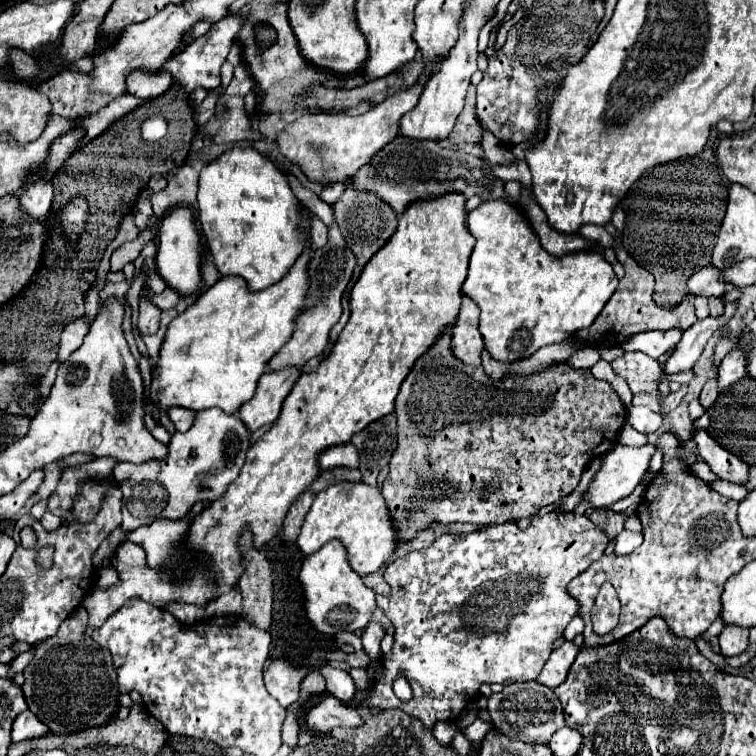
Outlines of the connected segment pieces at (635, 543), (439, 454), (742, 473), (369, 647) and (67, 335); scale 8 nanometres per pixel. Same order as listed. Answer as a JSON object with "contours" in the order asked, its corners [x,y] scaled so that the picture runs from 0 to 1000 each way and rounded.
{"contours":[[[[824,702],[821,708],[813,710],[813,731],[816,734],[829,734],[837,726],[843,726],[851,718],[851,705],[837,705],[837,702]]],[[[591,433],[581,446],[578,454],[573,454],[573,459],[567,459],[567,464],[562,464],[562,470],[557,470],[541,499],[536,499],[528,522],[522,528],[522,549],[525,549],[525,594],[515,610],[515,631],[509,634],[509,639],[504,642],[507,657],[512,663],[512,671],[517,676],[517,684],[522,689],[522,697],[528,702],[528,713],[538,716],[546,713],[552,702],[570,697],[573,692],[597,692],[597,689],[610,689],[610,692],[631,692],[631,694],[652,694],[652,692],[668,692],[673,687],[689,687],[689,684],[702,684],[708,679],[713,679],[716,671],[734,665],[742,655],[755,652],[769,634],[771,620],[792,602],[803,599],[811,586],[816,586],[819,570],[827,562],[827,549],[829,541],[827,536],[819,530],[816,520],[811,517],[811,512],[803,504],[792,504],[784,499],[784,493],[779,488],[758,488],[753,480],[734,480],[731,485],[724,485],[721,491],[713,491],[710,496],[671,496],[665,501],[649,501],[647,496],[642,496],[639,485],[626,485],[618,480],[610,480],[604,472],[599,472],[599,462],[597,462],[597,433]]],[[[922,567],[917,575],[925,602],[938,612],[940,623],[948,626],[954,634],[970,636],[970,639],[985,639],[991,628],[991,615],[983,612],[978,604],[964,599],[959,591],[954,591],[935,567]]],[[[488,824],[485,832],[478,840],[478,845],[480,845],[480,861],[488,866],[488,872],[493,877],[499,877],[504,872],[504,856],[501,856],[501,851],[504,851],[507,840],[509,840],[509,835],[507,835],[507,829],[501,824]]],[[[110,419],[99,422],[97,427],[91,427],[83,435],[78,464],[75,464],[75,478],[78,480],[83,480],[89,475],[89,470],[94,470],[110,454],[110,443],[115,443],[115,435],[118,435],[118,427],[112,427]]]]}

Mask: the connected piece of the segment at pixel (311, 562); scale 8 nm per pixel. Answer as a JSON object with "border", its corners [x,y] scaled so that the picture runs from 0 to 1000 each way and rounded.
{"border":[[[438,713],[422,729],[411,731],[398,750],[398,771],[403,779],[403,813],[411,827],[427,840],[446,840],[451,835],[475,835],[488,824],[499,798],[496,782],[488,779],[478,761],[459,745],[459,729],[448,713]]]}

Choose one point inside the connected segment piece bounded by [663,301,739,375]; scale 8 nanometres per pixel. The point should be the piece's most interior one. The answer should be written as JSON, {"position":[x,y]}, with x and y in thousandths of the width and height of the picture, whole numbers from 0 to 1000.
{"position":[909,466]}

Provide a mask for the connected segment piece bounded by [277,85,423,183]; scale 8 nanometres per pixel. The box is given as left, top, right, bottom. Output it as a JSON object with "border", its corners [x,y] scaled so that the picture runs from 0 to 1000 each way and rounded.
{"border":[[[560,112],[533,118],[480,152],[406,149],[369,179],[369,197],[380,210],[393,216],[403,226],[403,231],[417,239],[456,239],[467,234],[480,218],[485,218],[491,208],[528,176],[528,157],[552,139],[557,118]]]}

